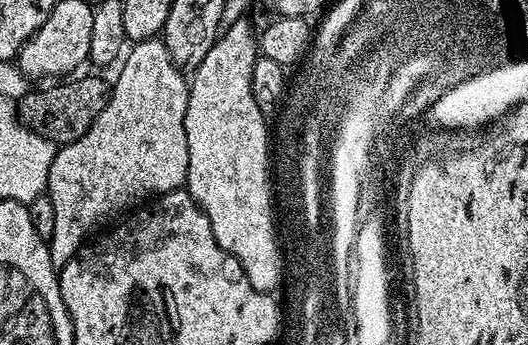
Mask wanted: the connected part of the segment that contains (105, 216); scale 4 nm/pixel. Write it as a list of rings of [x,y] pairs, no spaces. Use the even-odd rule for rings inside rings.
[[[158,37],[131,44],[121,58],[121,65],[118,78],[113,78],[108,103],[104,111],[100,111],[96,123],[92,123],[80,139],[61,146],[55,152],[58,154],[48,161],[50,170],[44,178],[44,189],[56,211],[56,223],[48,244],[52,263],[59,271],[68,259],[82,250],[88,239],[101,230],[98,229],[101,225],[109,226],[143,203],[162,197],[168,191],[181,189],[186,184],[188,135],[184,131],[184,115],[188,111],[190,86],[183,70],[172,63],[172,55],[168,55],[165,41]]]

